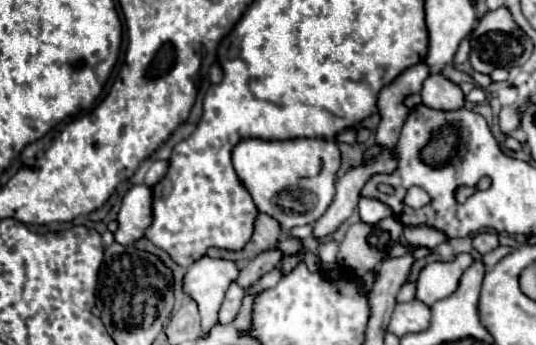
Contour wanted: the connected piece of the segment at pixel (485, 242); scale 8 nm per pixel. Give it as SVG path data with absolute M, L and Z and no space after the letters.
M478 233L472 237L472 241L474 241L474 249L482 255L498 247L498 235L496 233Z

